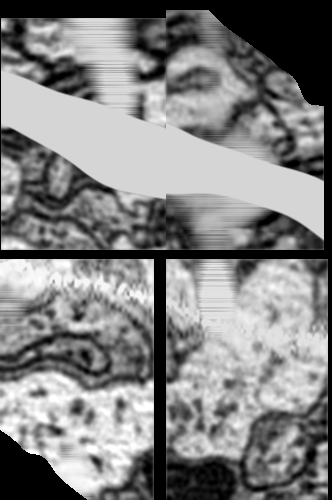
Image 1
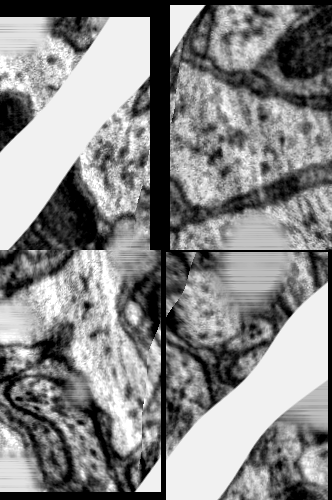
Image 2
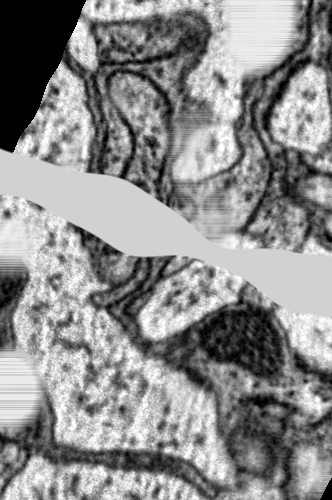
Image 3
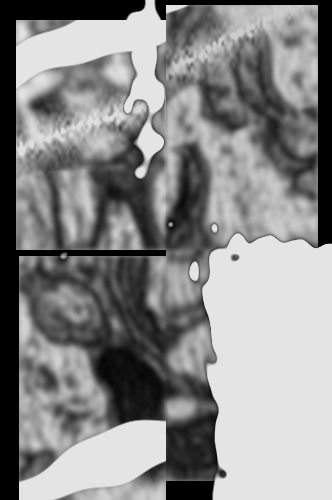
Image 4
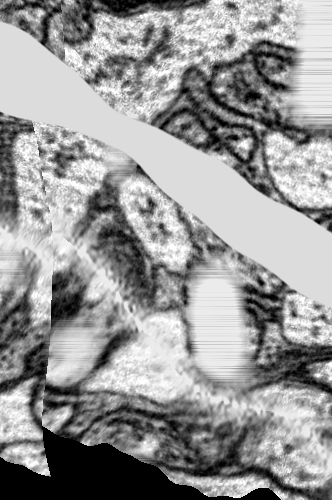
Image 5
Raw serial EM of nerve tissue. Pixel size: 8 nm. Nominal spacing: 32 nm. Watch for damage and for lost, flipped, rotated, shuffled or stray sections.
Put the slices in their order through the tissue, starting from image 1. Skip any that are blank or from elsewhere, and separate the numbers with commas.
1, 4, 5, 2, 3

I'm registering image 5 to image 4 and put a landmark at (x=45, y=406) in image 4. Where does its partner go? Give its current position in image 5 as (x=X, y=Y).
(x=139, y=73)

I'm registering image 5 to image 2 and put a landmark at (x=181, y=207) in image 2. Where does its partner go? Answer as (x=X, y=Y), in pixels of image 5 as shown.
(x=21, y=126)

